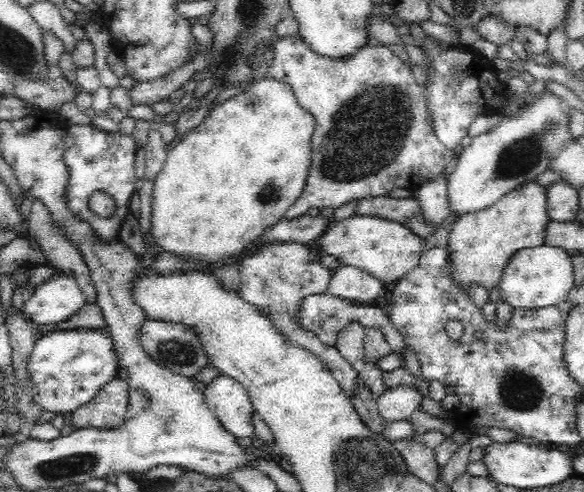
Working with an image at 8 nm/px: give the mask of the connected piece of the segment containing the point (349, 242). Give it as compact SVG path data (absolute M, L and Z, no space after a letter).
M359 215L330 225L320 238L325 254L335 256L339 264L367 271L387 286L392 286L419 263L426 246L425 238L415 235L408 227L396 221Z

